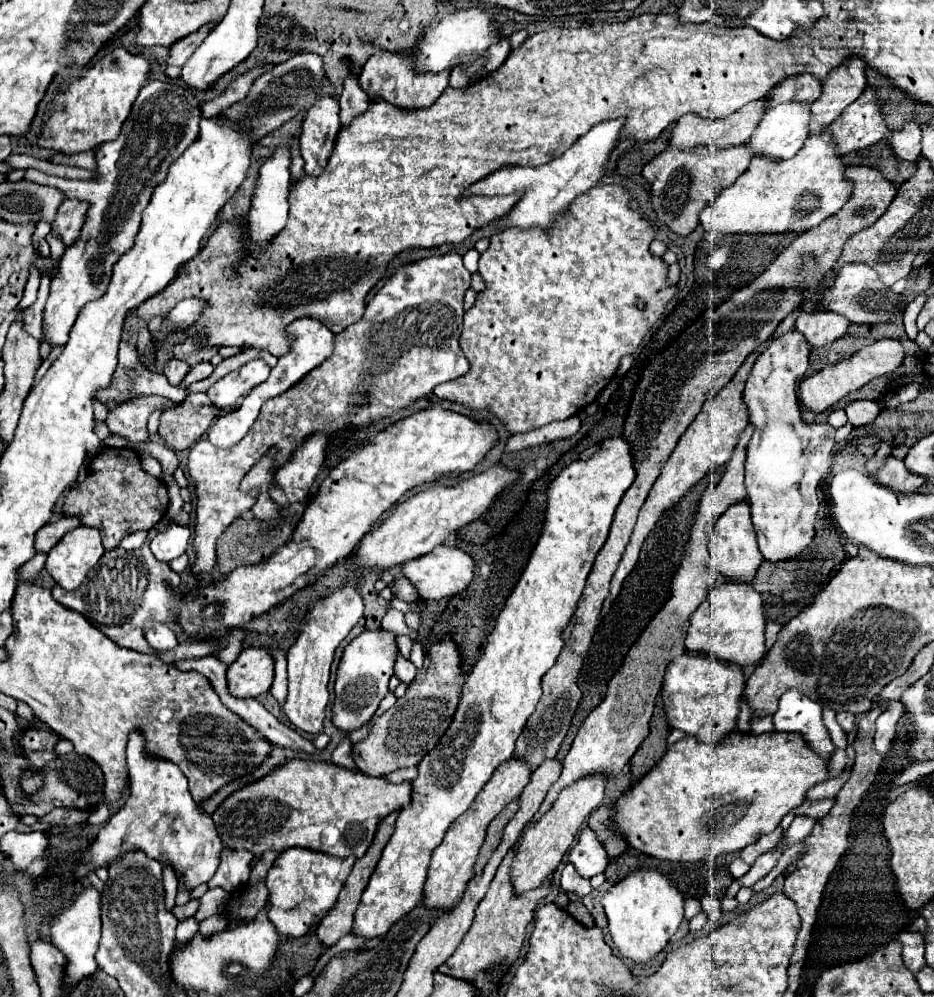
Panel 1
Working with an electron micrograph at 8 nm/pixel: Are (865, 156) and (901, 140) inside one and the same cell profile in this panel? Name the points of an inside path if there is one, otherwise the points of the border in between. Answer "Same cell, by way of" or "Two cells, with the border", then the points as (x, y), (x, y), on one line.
Two cells, with the border (887, 139), (887, 142), (889, 143), (889, 146), (891, 147), (893, 154), (898, 159), (901, 159), (905, 162), (916, 162)

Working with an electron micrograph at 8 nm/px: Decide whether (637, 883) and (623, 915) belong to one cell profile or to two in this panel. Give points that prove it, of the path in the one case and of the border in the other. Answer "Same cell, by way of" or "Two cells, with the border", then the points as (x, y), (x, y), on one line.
Same cell, by way of (619, 909)

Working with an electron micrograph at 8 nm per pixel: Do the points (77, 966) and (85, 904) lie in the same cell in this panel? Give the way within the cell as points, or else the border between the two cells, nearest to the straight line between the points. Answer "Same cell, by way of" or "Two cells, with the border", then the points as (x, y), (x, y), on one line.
Same cell, by way of (83, 936)

